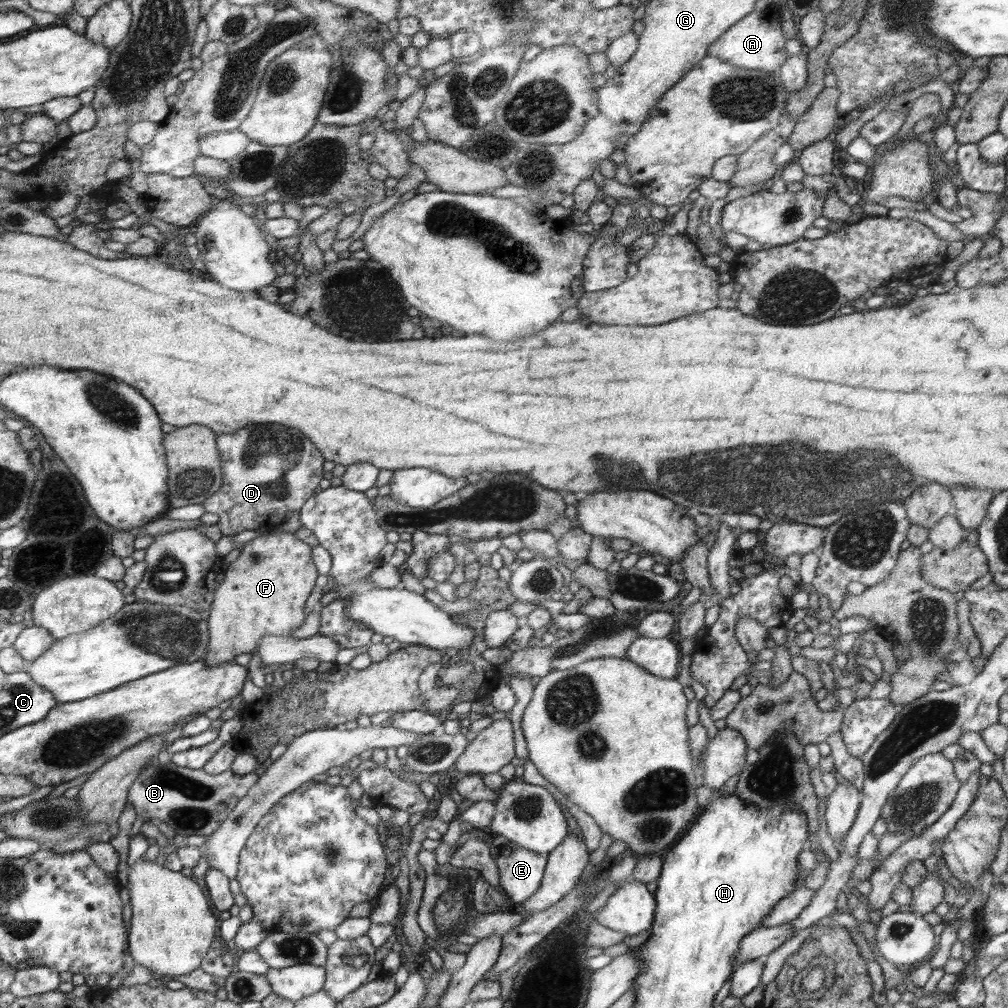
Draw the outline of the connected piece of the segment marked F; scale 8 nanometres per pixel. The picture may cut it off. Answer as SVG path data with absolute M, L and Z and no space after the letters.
M269 530L268 536L256 537L242 545L240 555L224 572L223 582L216 589L206 619L210 628L210 649L204 660L208 668L234 662L234 658L241 654L254 654L260 638L291 636L292 631L308 622L308 598L312 598L312 594L316 594L316 586L320 586L320 571L314 561L315 548L294 533L275 533L274 530Z

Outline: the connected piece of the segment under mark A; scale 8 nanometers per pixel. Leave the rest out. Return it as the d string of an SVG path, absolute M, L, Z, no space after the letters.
M776 4L769 5L765 10L756 9L723 33L723 36L710 46L708 55L721 58L724 62L732 63L740 68L775 73L780 65L788 60L788 54L784 50L786 40L778 20L779 12L780 8Z

